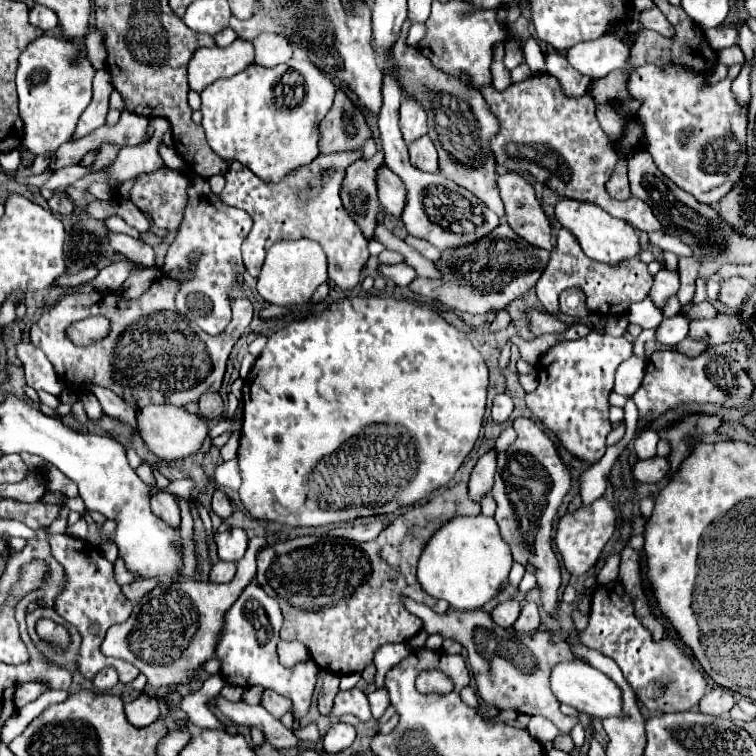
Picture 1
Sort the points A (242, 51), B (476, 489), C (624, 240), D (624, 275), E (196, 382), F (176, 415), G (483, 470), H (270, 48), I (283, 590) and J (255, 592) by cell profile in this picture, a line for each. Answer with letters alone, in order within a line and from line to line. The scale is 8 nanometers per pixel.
A
B G
C
D
E
F
H
I
J

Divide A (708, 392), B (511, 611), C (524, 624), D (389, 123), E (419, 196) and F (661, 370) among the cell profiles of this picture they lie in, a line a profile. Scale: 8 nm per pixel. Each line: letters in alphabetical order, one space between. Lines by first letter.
A F
B
C
D E

